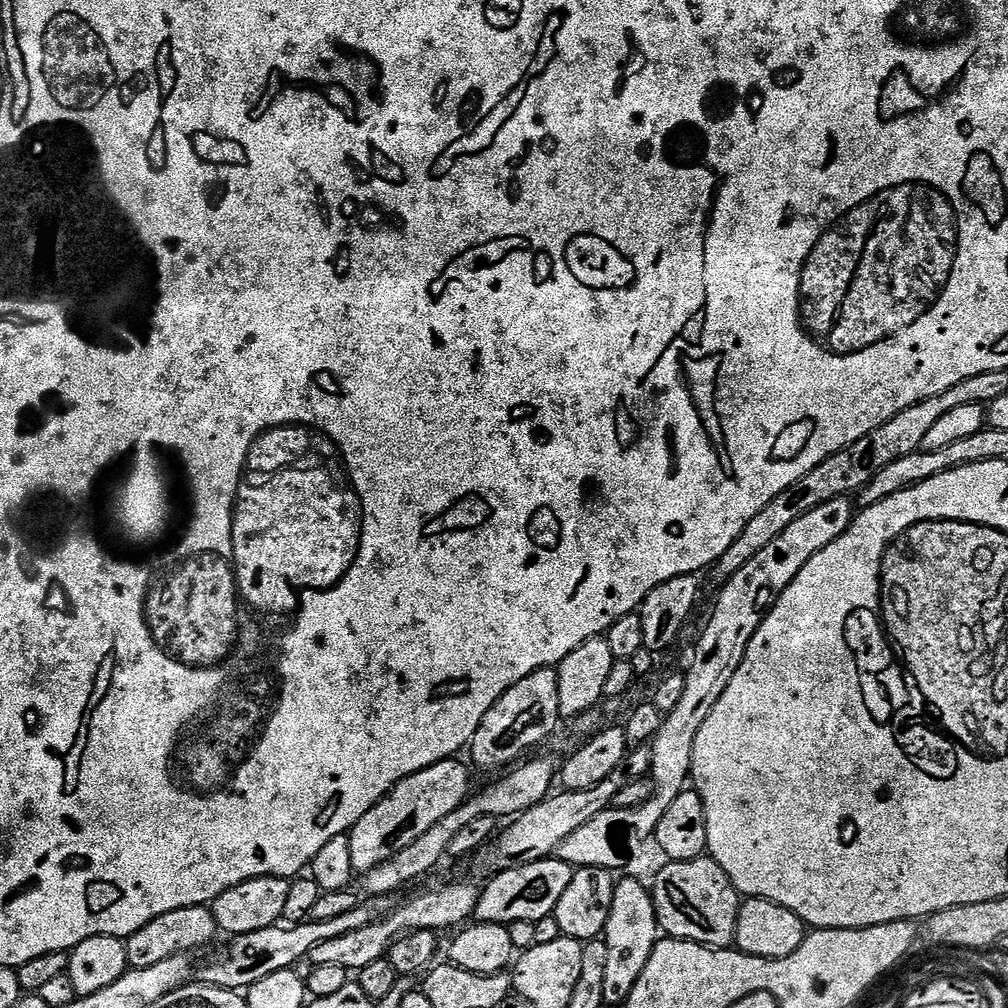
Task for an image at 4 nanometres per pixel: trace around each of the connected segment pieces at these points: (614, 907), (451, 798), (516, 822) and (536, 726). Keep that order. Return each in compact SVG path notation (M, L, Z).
M632 876L625 880L617 879L614 902L610 902L610 918L606 918L602 937L606 946L606 975L602 993L605 1005L619 1006L630 998L630 990L634 990L634 982L638 982L642 970L646 970L646 962L650 962L650 954L661 936L649 885Z
M453 758L440 760L426 770L418 770L418 774L410 774L402 782L398 782L398 786L391 788L373 808L366 810L366 814L362 814L360 821L353 826L351 832L347 833L350 838L350 855L357 874L374 870L374 866L382 866L382 862L386 862L386 858L394 858L394 854L398 854L398 850L406 850L406 846L410 846L410 842L422 838L422 834L426 834L426 830L430 830L430 826L434 826L439 820L446 818L446 814L450 814L450 810L458 810L458 806L464 804L470 795L468 787L472 784L472 776L468 773L469 765L465 764L460 761L460 758Z
M651 747L634 748L626 753L622 762L618 762L618 767L610 773L610 778L606 778L606 782L598 782L598 786L590 786L590 790L553 791L545 800L530 806L530 810L515 817L509 823L512 825L505 832L503 829L487 845L483 856L485 855L484 864L489 868L489 873L505 872L511 868L526 866L530 862L549 859L558 850L558 846L562 846L563 840L569 834L574 834L574 830L586 826L586 822L590 822L590 818L613 807L621 790L626 790L626 786L630 786L630 782L645 779L651 771Z
M540 668L534 674L522 678L522 682L510 686L510 690L506 690L506 694L502 694L502 698L498 698L490 710L486 710L486 718L482 718L478 730L474 730L470 745L471 763L476 763L480 768L507 769L536 750L531 748L550 739L552 731L560 723L562 717L558 710L556 668Z

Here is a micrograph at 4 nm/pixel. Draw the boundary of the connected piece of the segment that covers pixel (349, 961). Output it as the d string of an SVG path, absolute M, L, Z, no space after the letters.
M440 884L429 892L420 892L417 896L410 897L405 904L404 901L397 903L395 910L384 920L374 922L363 930L353 930L350 934L342 934L342 938L330 938L330 942L322 942L314 946L314 950L310 950L308 959L315 966L337 965L349 970L365 968L370 966L370 962L385 959L392 943L400 936L407 936L409 932L430 930L439 933L440 928L459 929L475 913L479 897L480 888L477 885Z

